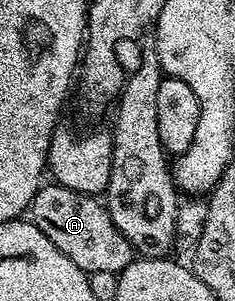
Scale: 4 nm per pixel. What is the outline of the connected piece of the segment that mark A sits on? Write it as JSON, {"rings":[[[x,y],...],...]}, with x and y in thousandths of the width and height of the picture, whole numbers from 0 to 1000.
{"rings":[[[196,608],[136,661],[119,721],[370,914],[409,900],[506,910],[528,887],[545,887],[545,874],[579,860],[562,807],[545,807],[511,754],[477,741],[477,714],[460,714],[447,678],[413,651],[353,648],[243,608]]]}

